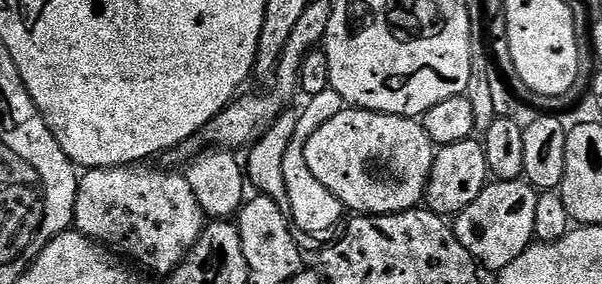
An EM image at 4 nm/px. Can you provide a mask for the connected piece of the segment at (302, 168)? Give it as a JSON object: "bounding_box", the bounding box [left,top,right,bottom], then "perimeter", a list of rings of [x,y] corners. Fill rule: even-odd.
{"bounding_box":[283,89,347,234],"perimeter":[[[328,89],[324,92],[317,93],[308,98],[308,103],[303,110],[297,111],[298,119],[296,120],[295,135],[288,144],[288,149],[284,152],[283,161],[283,177],[284,184],[287,185],[287,193],[290,208],[291,223],[295,229],[306,234],[324,234],[330,231],[345,215],[346,209],[338,197],[332,192],[328,192],[328,188],[316,180],[311,168],[308,166],[307,157],[304,155],[304,148],[308,144],[308,140],[312,136],[312,132],[324,128],[324,124],[328,124],[328,120],[340,116],[342,110],[347,109],[346,101],[340,96],[340,92]]]}

